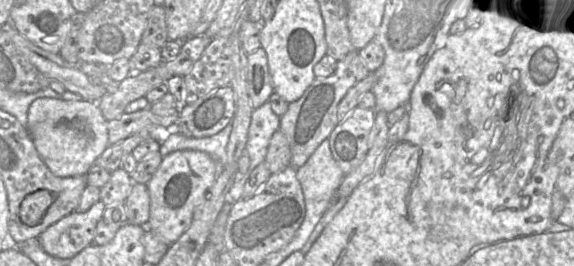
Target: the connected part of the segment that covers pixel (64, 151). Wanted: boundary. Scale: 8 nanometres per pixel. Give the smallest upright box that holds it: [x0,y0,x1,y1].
[26,98,109,176]

